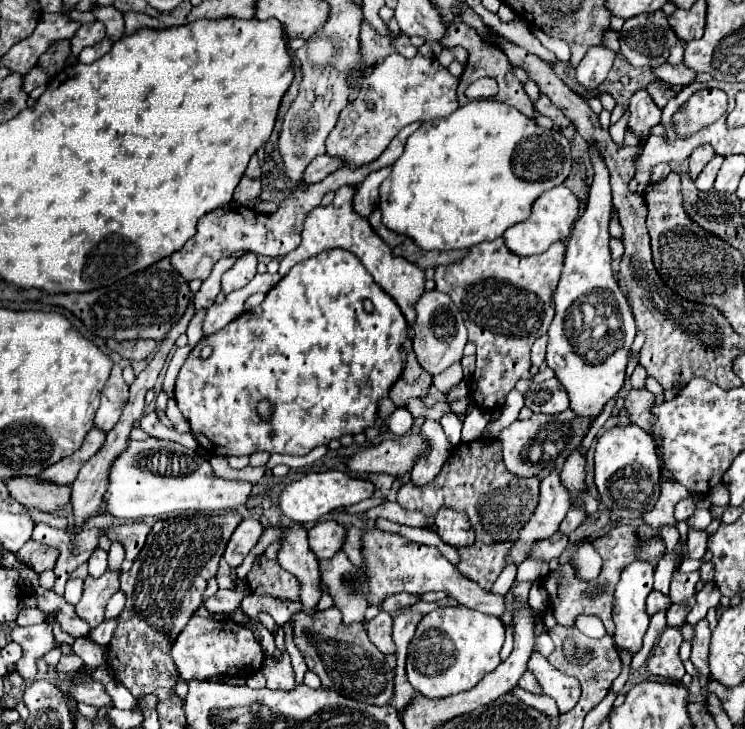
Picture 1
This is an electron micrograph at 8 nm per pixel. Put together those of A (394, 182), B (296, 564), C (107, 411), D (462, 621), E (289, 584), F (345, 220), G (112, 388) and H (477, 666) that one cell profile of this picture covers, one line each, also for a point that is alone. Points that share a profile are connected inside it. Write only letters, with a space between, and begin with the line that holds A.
A
B
C G
D H
E
F

